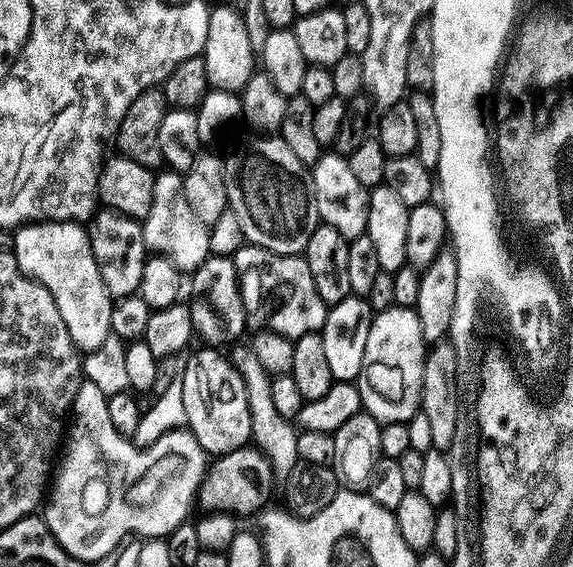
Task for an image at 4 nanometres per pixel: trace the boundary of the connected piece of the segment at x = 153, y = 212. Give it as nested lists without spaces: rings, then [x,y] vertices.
[[[162,171],[154,178],[152,187],[152,208],[142,221],[142,234],[147,250],[151,254],[168,258],[178,272],[183,275],[193,274],[195,269],[211,256],[210,231],[200,219],[196,219],[188,199],[184,199],[183,174]]]

